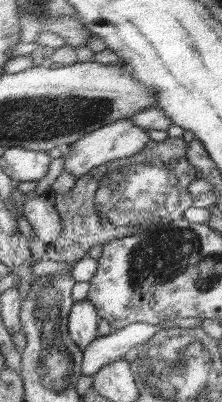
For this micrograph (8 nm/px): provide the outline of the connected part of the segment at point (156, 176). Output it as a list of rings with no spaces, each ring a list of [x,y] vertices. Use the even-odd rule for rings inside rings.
[[[168,136],[165,140],[154,141],[150,140],[144,149],[140,150],[136,155],[130,158],[122,158],[115,161],[110,161],[102,166],[94,167],[88,174],[83,174],[83,177],[77,178],[74,187],[68,191],[68,193],[56,193],[54,195],[54,205],[57,212],[63,218],[63,233],[60,237],[57,237],[50,243],[49,248],[46,251],[45,258],[52,261],[59,262],[78,262],[84,255],[88,255],[88,251],[92,251],[92,247],[100,247],[105,243],[112,243],[113,239],[124,239],[124,236],[131,236],[140,234],[140,232],[150,231],[153,228],[163,226],[167,223],[176,222],[179,219],[184,219],[184,213],[188,211],[189,207],[196,207],[194,203],[194,197],[192,196],[192,183],[196,183],[197,171],[195,167],[188,163],[186,159],[186,153],[188,153],[188,139],[184,138],[171,138]]]

